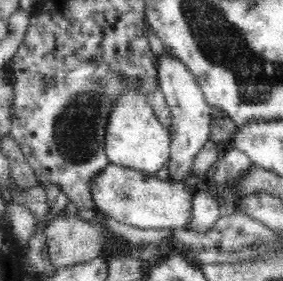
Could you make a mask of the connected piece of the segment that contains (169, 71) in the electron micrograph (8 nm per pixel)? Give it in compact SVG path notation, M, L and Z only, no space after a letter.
M165 52L156 58L159 87L164 94L167 105L171 109L171 124L168 127L171 133L170 165L168 166L169 181L183 183L192 176L193 159L209 140L211 128L211 106L204 99L204 94L196 84L194 74L181 59Z

